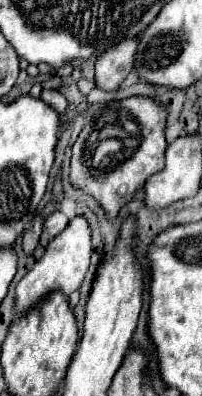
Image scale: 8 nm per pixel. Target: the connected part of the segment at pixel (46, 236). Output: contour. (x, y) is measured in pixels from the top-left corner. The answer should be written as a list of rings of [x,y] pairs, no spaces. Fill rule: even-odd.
[[[53,212],[51,216],[47,216],[45,218],[45,222],[43,222],[43,234],[41,234],[41,240],[39,240],[39,246],[35,248],[35,260],[39,260],[41,256],[43,256],[43,252],[45,252],[45,246],[49,244],[49,240],[51,238],[55,238],[61,230],[65,230],[65,226],[69,224],[69,218],[63,214],[63,212]]]

